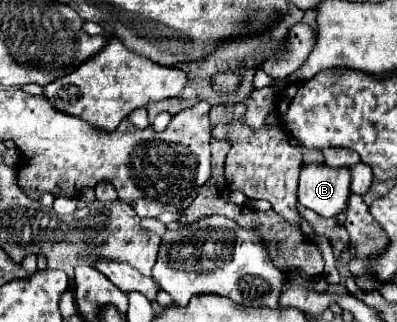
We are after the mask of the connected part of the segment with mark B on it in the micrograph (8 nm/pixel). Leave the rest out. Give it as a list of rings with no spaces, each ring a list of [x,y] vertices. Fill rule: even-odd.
[[[310,163],[302,167],[300,173],[300,187],[298,187],[298,203],[306,209],[322,217],[336,217],[340,211],[346,209],[346,197],[350,195],[350,169],[348,167],[328,167]]]

